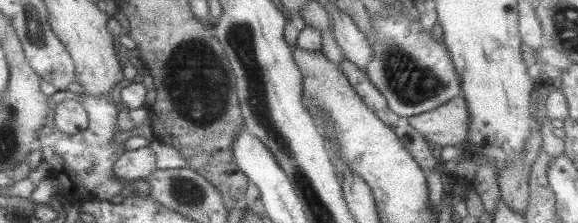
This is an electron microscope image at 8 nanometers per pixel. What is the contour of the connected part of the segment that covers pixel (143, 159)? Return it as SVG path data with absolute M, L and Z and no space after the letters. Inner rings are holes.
M151 145L126 151L115 166L115 173L123 179L148 181L159 169L159 155Z

